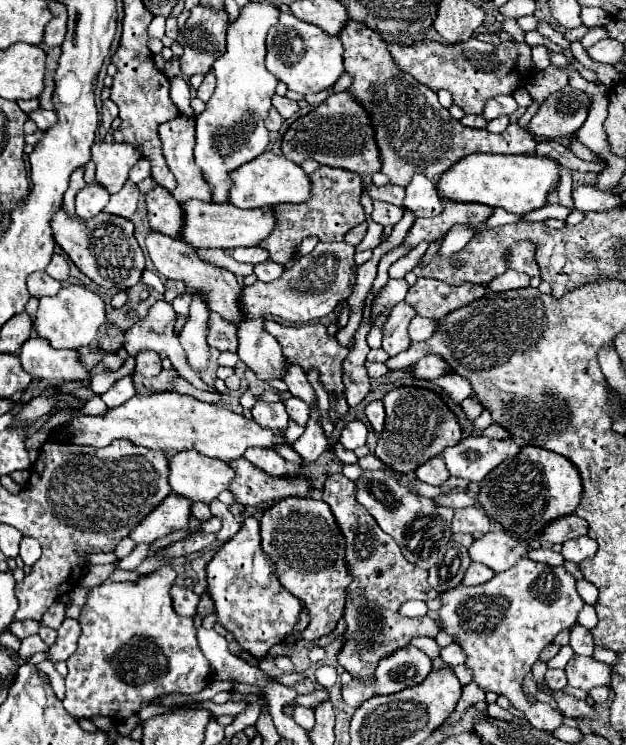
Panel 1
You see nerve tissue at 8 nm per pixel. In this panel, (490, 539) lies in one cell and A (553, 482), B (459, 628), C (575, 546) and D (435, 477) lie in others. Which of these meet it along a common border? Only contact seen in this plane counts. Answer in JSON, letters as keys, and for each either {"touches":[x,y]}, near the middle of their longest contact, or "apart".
{"A":{"touches":[516,538]},"B":{"touches":[511,566]},"C":"apart","D":"apart"}

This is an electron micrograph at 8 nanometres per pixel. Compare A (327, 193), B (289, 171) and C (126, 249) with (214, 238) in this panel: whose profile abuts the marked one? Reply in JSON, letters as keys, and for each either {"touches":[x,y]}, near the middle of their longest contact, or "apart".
{"A":{"touches":[273,228]},"B":{"touches":[247,208]},"C":"apart"}

